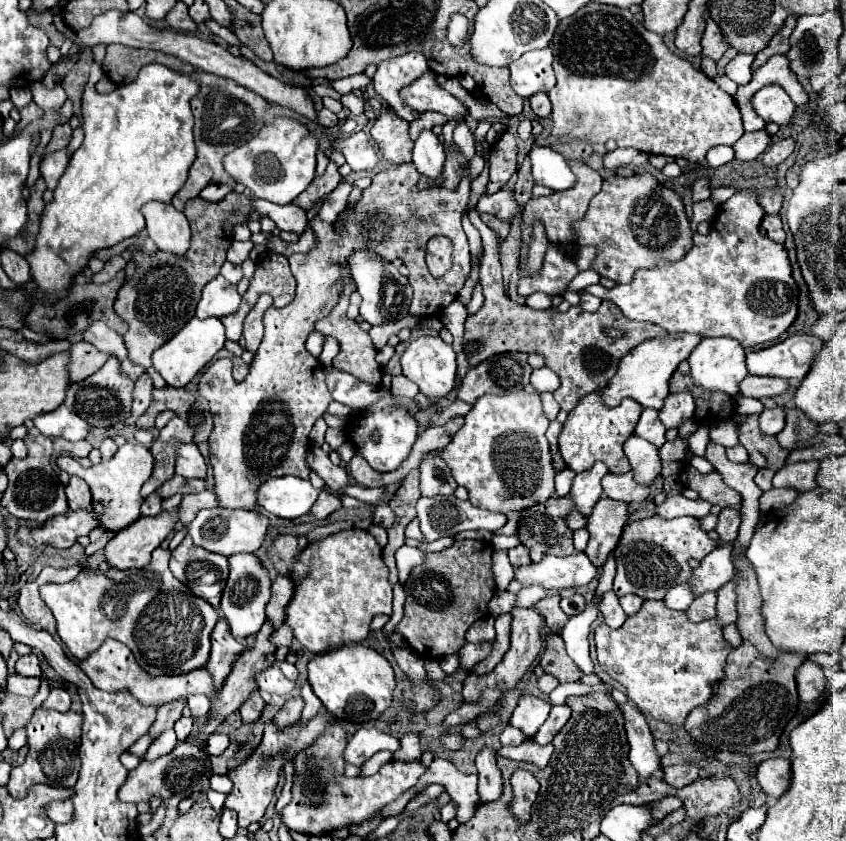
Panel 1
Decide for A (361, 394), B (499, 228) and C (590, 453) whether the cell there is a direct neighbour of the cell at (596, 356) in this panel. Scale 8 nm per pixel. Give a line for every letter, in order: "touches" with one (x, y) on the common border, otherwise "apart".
A: apart
B: touches (491, 230)
C: touches (579, 400)

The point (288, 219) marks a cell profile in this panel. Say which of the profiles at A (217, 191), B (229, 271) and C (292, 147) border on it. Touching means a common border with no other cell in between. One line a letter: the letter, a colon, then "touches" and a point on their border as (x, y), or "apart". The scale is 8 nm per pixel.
A: apart
B: apart
C: touches (270, 200)

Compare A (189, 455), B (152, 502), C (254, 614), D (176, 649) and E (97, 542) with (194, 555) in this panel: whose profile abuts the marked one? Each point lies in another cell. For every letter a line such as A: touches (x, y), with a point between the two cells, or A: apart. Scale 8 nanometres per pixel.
A: apart
B: apart
C: touches (225, 583)
D: touches (188, 586)
E: apart

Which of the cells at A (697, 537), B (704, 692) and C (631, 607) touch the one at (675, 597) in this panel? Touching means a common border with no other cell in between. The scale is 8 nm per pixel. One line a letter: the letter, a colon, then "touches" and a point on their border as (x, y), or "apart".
A: touches (670, 587)
B: touches (670, 608)
C: apart

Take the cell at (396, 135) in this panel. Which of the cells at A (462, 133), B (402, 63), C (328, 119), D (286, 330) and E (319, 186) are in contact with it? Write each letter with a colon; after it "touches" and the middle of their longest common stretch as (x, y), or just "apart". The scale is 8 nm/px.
A: apart
B: touches (402, 118)
C: apart
D: touches (399, 164)
E: apart

